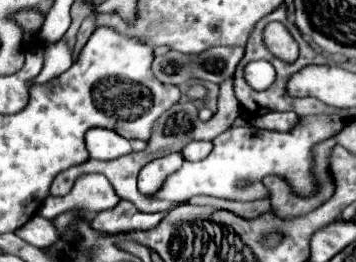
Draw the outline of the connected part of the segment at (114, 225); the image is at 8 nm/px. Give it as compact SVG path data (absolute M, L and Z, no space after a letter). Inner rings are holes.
M121 200L113 210L103 210L95 214L89 220L89 224L93 224L97 232L119 234L119 232L131 232L131 230L149 230L157 226L163 218L165 218L163 214L139 212L129 200Z

